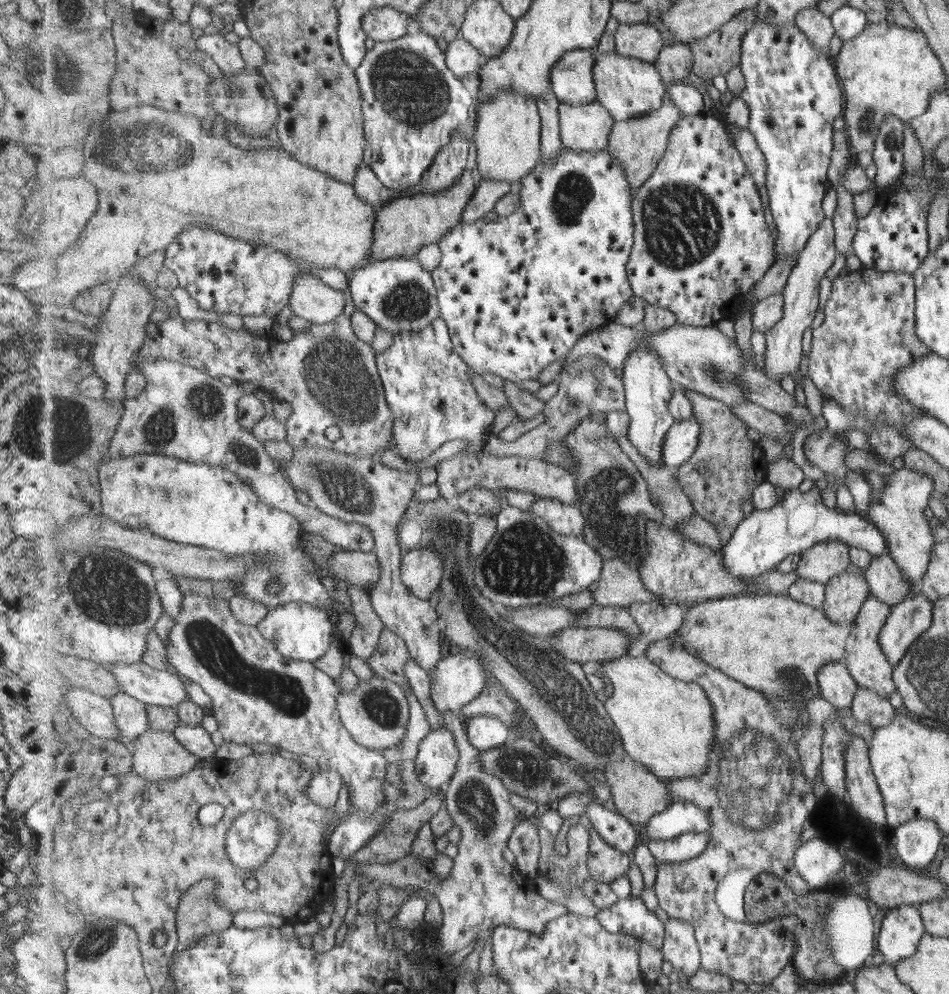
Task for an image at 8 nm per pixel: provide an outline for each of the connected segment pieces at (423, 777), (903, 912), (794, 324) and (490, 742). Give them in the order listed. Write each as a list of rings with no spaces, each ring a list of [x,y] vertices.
[[[445,722],[437,729],[432,728],[419,744],[419,753],[414,762],[420,780],[430,792],[439,791],[443,784],[451,783],[460,762],[460,751],[455,734]]]
[[[899,906],[884,914],[877,940],[878,952],[884,956],[885,964],[893,965],[915,953],[925,926],[914,906]]]
[[[826,218],[817,231],[811,235],[811,240],[800,254],[799,261],[790,272],[787,287],[784,289],[785,315],[783,319],[775,324],[767,333],[767,353],[765,353],[765,367],[768,376],[777,383],[783,380],[787,373],[797,372],[801,364],[803,354],[803,332],[805,328],[813,324],[817,308],[819,308],[819,288],[821,278],[835,262],[836,228],[834,219]]]
[[[481,715],[466,720],[468,740],[481,751],[492,750],[506,744],[512,737],[511,729],[500,718]]]

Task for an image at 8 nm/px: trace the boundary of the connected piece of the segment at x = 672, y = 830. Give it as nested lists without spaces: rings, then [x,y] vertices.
[[[677,802],[641,829],[643,840],[669,840],[683,833],[709,831],[711,819],[708,815],[709,812],[702,810],[695,802]]]

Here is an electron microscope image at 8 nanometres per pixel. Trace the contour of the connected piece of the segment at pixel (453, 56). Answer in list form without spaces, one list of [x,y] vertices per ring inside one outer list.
[[[462,35],[448,43],[446,49],[447,67],[457,75],[472,93],[482,83],[479,73],[479,51]]]

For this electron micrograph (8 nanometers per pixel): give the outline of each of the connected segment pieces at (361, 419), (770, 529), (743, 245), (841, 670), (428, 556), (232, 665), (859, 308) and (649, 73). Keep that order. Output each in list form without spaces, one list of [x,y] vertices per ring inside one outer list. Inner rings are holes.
[[[341,314],[333,323],[314,325],[308,330],[297,333],[295,340],[288,343],[275,341],[266,335],[254,336],[242,328],[233,330],[226,328],[219,321],[205,322],[205,320],[183,320],[174,316],[162,322],[150,322],[146,331],[146,340],[140,348],[139,356],[151,360],[152,357],[165,358],[180,364],[192,366],[207,372],[209,376],[219,378],[228,376],[241,382],[251,382],[265,393],[275,395],[291,405],[292,413],[287,419],[287,443],[300,448],[305,442],[323,445],[323,447],[341,451],[349,455],[373,457],[380,460],[378,450],[395,451],[393,444],[393,423],[395,413],[387,403],[387,390],[378,371],[377,352],[373,344],[362,342],[354,332],[351,317]],[[337,426],[341,430],[341,438],[331,442],[327,440],[327,428]]]
[[[818,487],[800,492],[798,488],[784,490],[775,508],[755,510],[739,524],[733,539],[722,547],[723,566],[735,578],[753,578],[772,571],[792,554],[803,554],[825,540],[839,540],[851,547],[862,548],[873,556],[887,554],[887,538],[879,527],[856,511],[827,508]]]
[[[702,112],[697,116],[684,115],[679,124],[673,128],[669,146],[663,158],[659,161],[656,171],[649,180],[634,195],[633,216],[635,223],[635,244],[630,262],[627,264],[627,271],[630,274],[630,284],[638,298],[646,303],[665,307],[674,312],[678,324],[693,327],[715,327],[720,322],[735,320],[740,314],[740,308],[745,305],[751,290],[767,275],[772,267],[775,267],[777,255],[775,250],[776,240],[771,236],[769,222],[765,218],[761,194],[755,186],[755,182],[745,167],[745,160],[739,152],[739,148],[733,144],[733,140],[727,136],[726,118],[724,114],[715,118],[712,112]]]
[[[844,661],[829,662],[818,672],[821,696],[838,708],[851,708],[860,684]]]
[[[413,549],[402,557],[401,575],[413,595],[430,603],[445,576],[443,557],[435,549]]]
[[[201,596],[183,598],[183,610],[177,616],[166,648],[173,670],[185,680],[201,686],[211,698],[218,730],[227,742],[248,746],[255,743],[277,745],[298,756],[311,756],[317,761],[320,771],[337,772],[343,778],[351,803],[360,809],[364,818],[370,818],[382,804],[389,803],[384,786],[387,762],[381,751],[358,744],[343,724],[338,705],[343,688],[339,681],[317,668],[315,663],[283,656],[256,625],[243,624],[235,616],[230,600]]]
[[[862,265],[861,268],[852,273],[846,274],[843,278],[837,277],[832,282],[832,290],[831,295],[824,306],[824,321],[818,327],[815,328],[812,332],[811,339],[811,350],[809,353],[809,363],[808,363],[808,376],[815,384],[816,388],[821,392],[822,395],[828,395],[832,397],[841,407],[845,408],[845,410],[849,410],[851,414],[855,414],[857,416],[858,412],[866,413],[871,420],[877,420],[877,429],[873,429],[873,427],[869,427],[869,442],[871,442],[872,452],[879,458],[879,460],[883,460],[883,462],[887,463],[897,463],[898,459],[907,452],[907,450],[914,450],[913,443],[909,441],[909,439],[905,439],[895,426],[901,426],[903,424],[903,420],[907,418],[907,422],[909,420],[913,420],[915,416],[926,415],[923,412],[923,409],[919,409],[919,407],[915,407],[908,400],[904,400],[904,398],[900,398],[900,396],[896,396],[896,392],[894,392],[894,384],[893,378],[895,378],[895,372],[899,370],[899,368],[905,368],[905,366],[909,366],[909,364],[913,364],[915,360],[919,360],[919,358],[923,358],[923,356],[927,356],[930,354],[927,346],[921,342],[921,340],[917,339],[915,336],[915,328],[914,328],[914,312],[913,312],[913,304],[914,304],[914,284],[911,275],[907,273],[899,273],[899,272],[881,272],[879,269],[873,269],[867,267],[866,265]]]
[[[594,48],[594,51],[597,99],[616,121],[643,117],[647,113],[661,108],[667,86],[663,84],[661,74],[655,68],[655,64],[622,56],[617,50],[603,53],[597,52]]]

